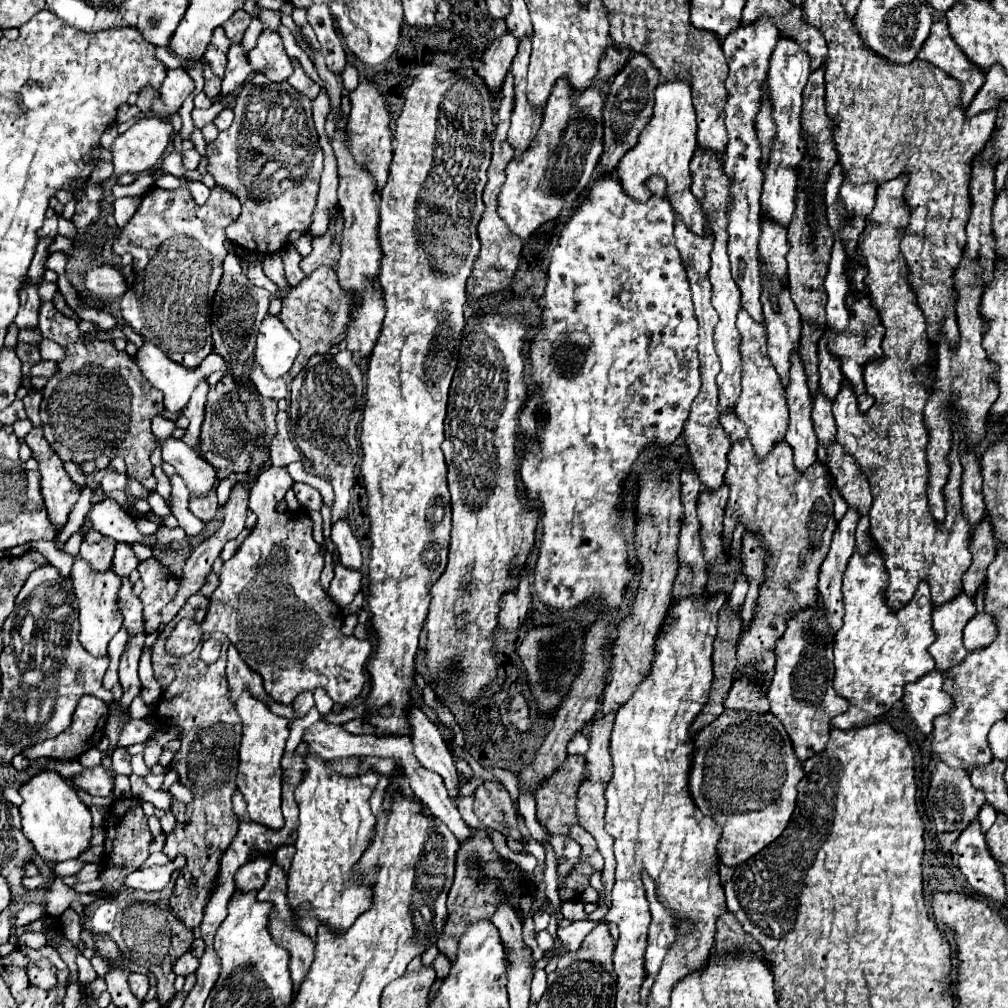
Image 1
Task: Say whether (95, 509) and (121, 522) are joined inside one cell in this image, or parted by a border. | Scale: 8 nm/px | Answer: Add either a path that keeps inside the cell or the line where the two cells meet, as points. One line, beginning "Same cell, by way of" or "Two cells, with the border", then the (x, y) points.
Same cell, by way of (109, 515)

